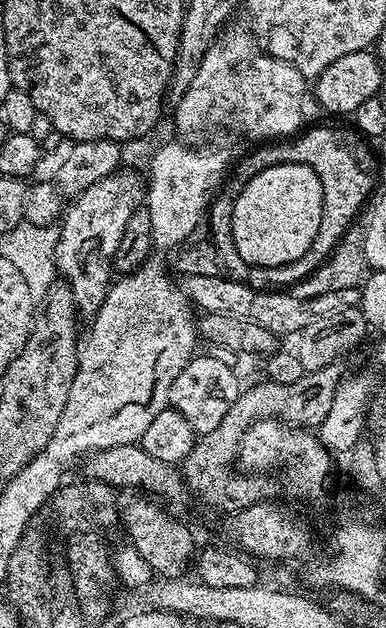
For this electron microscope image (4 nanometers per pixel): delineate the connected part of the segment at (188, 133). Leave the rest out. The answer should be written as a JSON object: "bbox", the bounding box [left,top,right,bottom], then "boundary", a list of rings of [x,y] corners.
{"bbox":[173,29,307,141],"boundary":[[[229,29],[222,30],[220,32],[220,35],[218,38],[214,40],[212,45],[210,45],[210,48],[207,49],[206,55],[202,59],[202,63],[199,65],[198,73],[195,74],[195,79],[193,82],[191,82],[190,88],[187,89],[185,93],[183,93],[183,97],[181,100],[177,101],[175,103],[175,109],[177,109],[177,112],[174,113],[173,119],[175,122],[177,122],[177,131],[179,134],[178,136],[184,137],[186,140],[193,141],[196,139],[193,139],[196,137],[196,135],[205,135],[208,133],[208,131],[217,131],[220,129],[220,127],[234,127],[237,131],[246,131],[247,134],[250,135],[251,138],[257,139],[253,141],[273,141],[276,140],[278,137],[292,137],[298,132],[302,130],[303,124],[301,124],[301,106],[305,103],[305,83],[307,83],[306,76],[303,76],[299,73],[299,69],[295,69],[295,65],[291,65],[287,61],[283,61],[282,59],[277,59],[275,56],[270,55],[268,51],[265,50],[264,47],[261,46],[260,42],[255,38],[252,30],[244,29],[245,31],[229,31]]]}

